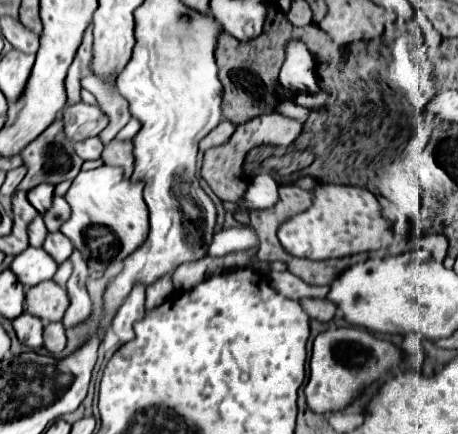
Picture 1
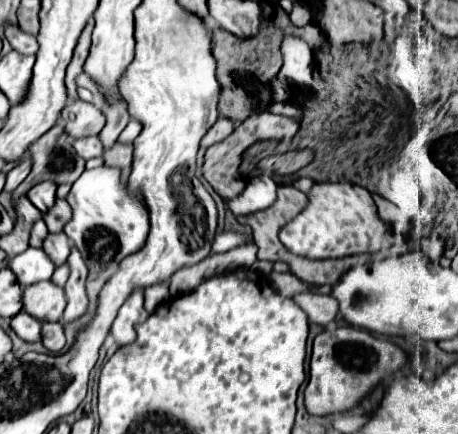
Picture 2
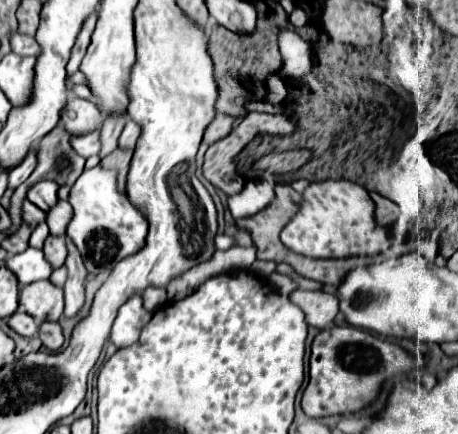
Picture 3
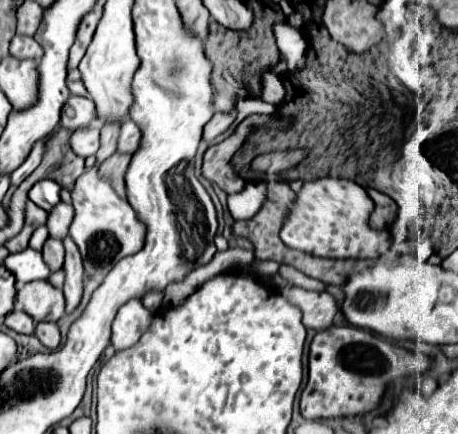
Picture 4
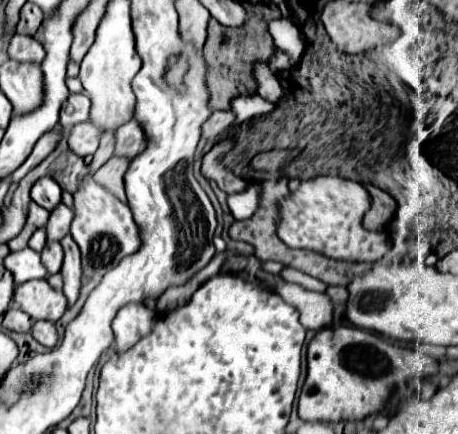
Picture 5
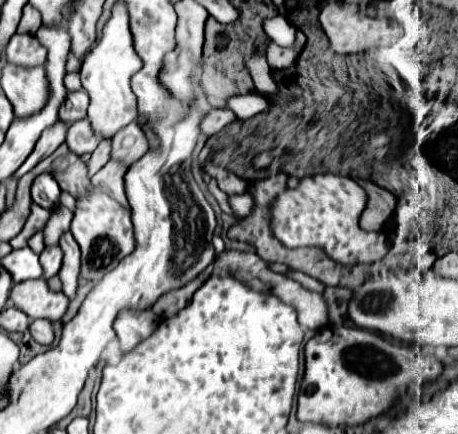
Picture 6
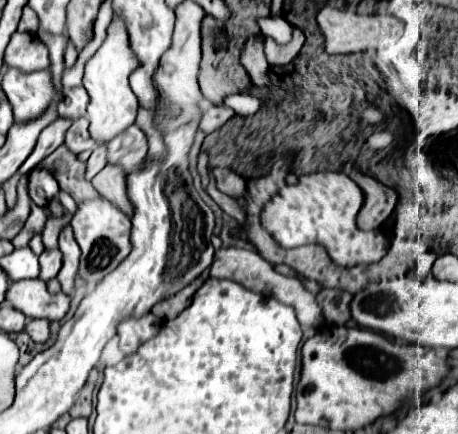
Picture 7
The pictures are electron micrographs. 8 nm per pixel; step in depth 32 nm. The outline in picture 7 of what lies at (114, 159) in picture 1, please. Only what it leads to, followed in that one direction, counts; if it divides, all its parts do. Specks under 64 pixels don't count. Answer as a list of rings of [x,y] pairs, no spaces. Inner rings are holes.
[[[106,164],[106,168],[100,170],[92,178],[92,186],[102,196],[106,196],[114,204],[118,204],[122,208],[122,212],[126,212],[128,216],[132,216],[132,204],[130,204],[130,200],[126,196],[126,172],[120,166]]]

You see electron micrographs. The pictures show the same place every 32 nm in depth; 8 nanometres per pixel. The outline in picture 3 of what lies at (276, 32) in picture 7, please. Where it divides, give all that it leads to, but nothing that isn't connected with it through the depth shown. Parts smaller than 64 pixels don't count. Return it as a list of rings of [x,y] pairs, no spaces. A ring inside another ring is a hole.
[[[280,30],[280,54],[284,64],[278,76],[282,80],[286,78],[302,80],[304,76],[308,76],[312,60],[310,60],[310,44],[306,40],[302,40],[298,34],[290,30]]]

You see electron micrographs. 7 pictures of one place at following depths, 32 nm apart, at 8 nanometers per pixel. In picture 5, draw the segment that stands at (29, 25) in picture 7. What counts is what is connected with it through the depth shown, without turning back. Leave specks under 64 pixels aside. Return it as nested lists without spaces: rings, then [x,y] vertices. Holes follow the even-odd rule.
[[[26,2],[24,8],[20,10],[20,20],[18,20],[18,26],[16,26],[16,34],[34,36],[38,26],[42,24],[42,20],[44,20],[44,14],[40,12],[40,8],[32,2]]]

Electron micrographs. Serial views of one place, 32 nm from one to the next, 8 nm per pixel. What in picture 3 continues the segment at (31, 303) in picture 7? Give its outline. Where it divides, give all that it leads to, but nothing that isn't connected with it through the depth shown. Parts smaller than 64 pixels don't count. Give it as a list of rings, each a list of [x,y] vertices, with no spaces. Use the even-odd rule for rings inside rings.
[[[48,280],[28,284],[20,290],[20,308],[36,322],[58,322],[64,312],[64,292]]]

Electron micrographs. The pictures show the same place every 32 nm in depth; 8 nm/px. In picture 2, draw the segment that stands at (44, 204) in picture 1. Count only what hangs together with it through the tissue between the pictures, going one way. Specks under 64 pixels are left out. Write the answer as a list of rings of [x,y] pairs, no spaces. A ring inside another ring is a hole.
[[[52,182],[36,184],[26,196],[28,196],[28,200],[44,214],[44,212],[48,212],[48,208],[52,208],[52,204],[54,204],[54,198],[56,198],[56,184],[52,184]]]

